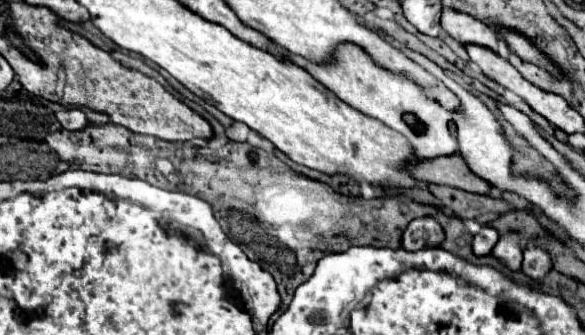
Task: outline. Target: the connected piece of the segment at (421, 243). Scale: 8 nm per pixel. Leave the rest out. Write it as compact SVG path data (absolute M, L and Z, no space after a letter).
M433 217L413 219L401 235L401 247L405 251L437 247L441 241L443 241L443 231L441 231L441 225Z

